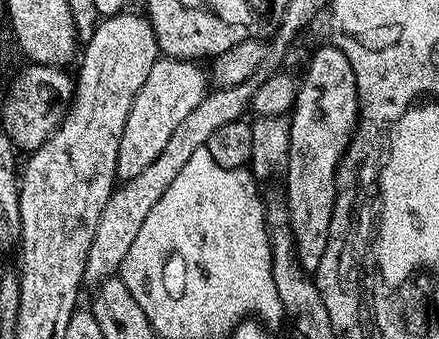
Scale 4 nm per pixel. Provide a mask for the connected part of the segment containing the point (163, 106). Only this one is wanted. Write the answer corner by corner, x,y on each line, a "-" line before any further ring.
157,58
146,81
142,81
142,89
138,89
134,97
134,105
130,105
130,113
122,129
116,162
117,180
125,181
137,177
162,152
170,133
203,101
206,91
205,88
200,88
200,71
196,67
199,66
192,61

